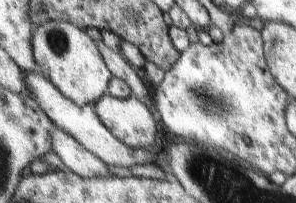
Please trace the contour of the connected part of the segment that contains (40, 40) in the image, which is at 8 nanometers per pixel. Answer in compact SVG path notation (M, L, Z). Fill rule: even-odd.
M71 21L38 22L32 37L33 55L36 57L39 71L47 78L67 99L77 105L95 105L109 91L113 75L105 65L95 40L87 35L85 29L77 27Z

